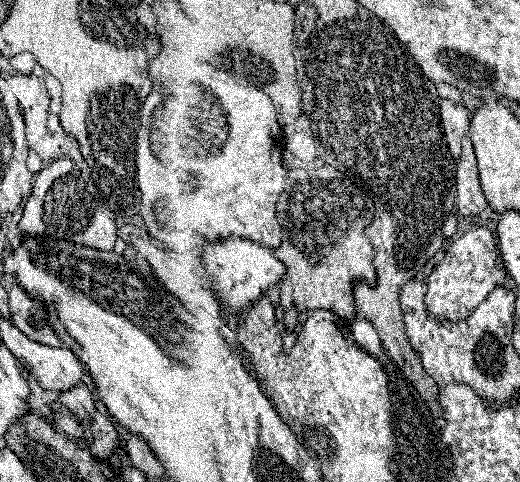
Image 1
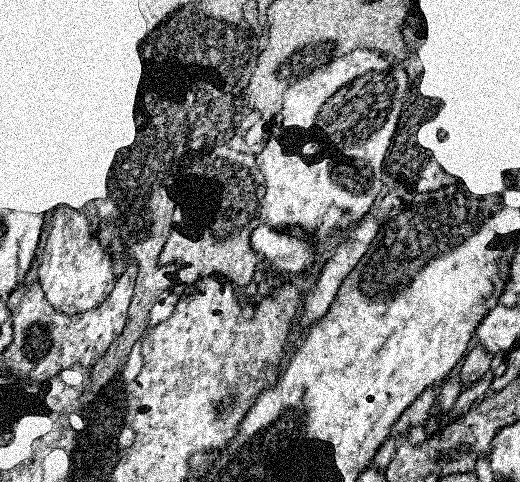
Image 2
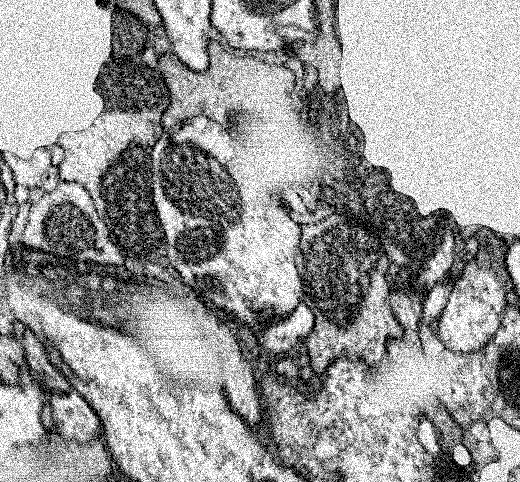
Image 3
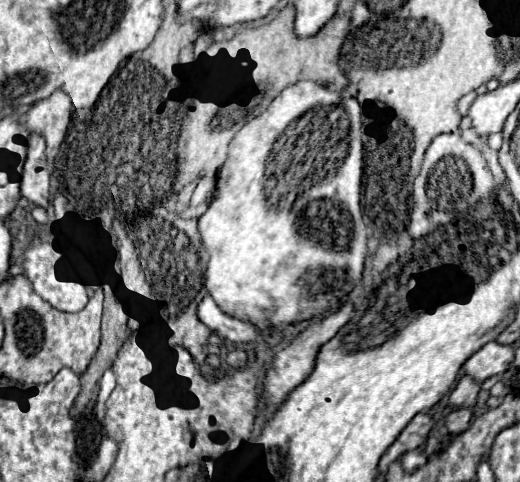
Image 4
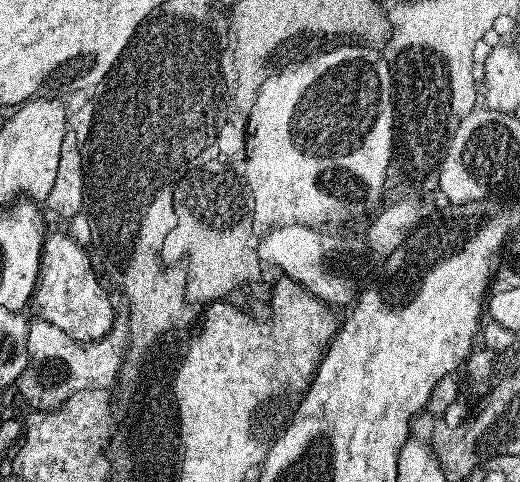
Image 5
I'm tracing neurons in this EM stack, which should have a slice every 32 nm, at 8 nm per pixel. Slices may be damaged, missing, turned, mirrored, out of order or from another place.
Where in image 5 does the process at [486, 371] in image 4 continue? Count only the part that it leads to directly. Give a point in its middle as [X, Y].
[519, 308]

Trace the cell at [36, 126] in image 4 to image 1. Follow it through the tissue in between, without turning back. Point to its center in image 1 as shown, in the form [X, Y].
[454, 122]

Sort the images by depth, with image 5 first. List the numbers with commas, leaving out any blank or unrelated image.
5, 1, 2, 3, 4

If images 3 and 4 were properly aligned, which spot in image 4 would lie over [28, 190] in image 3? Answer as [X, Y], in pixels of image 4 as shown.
[488, 139]

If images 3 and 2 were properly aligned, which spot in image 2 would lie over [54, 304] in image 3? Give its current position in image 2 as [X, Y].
[483, 225]

